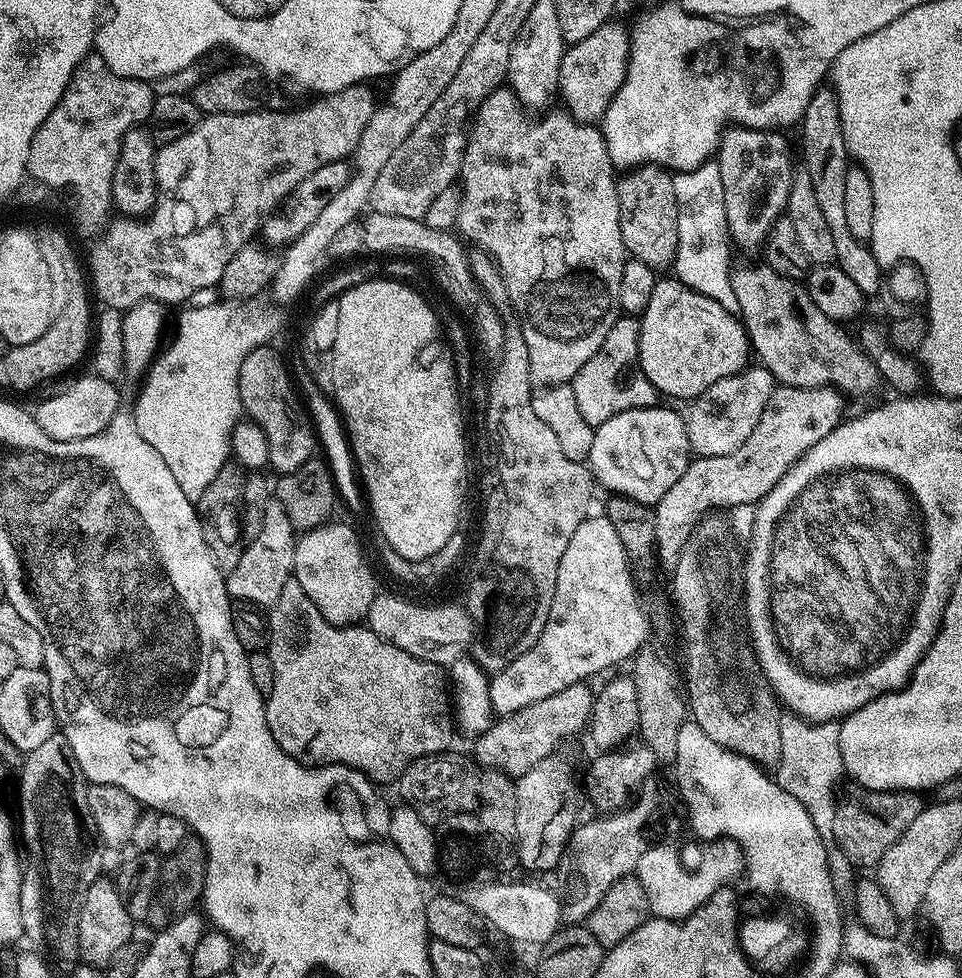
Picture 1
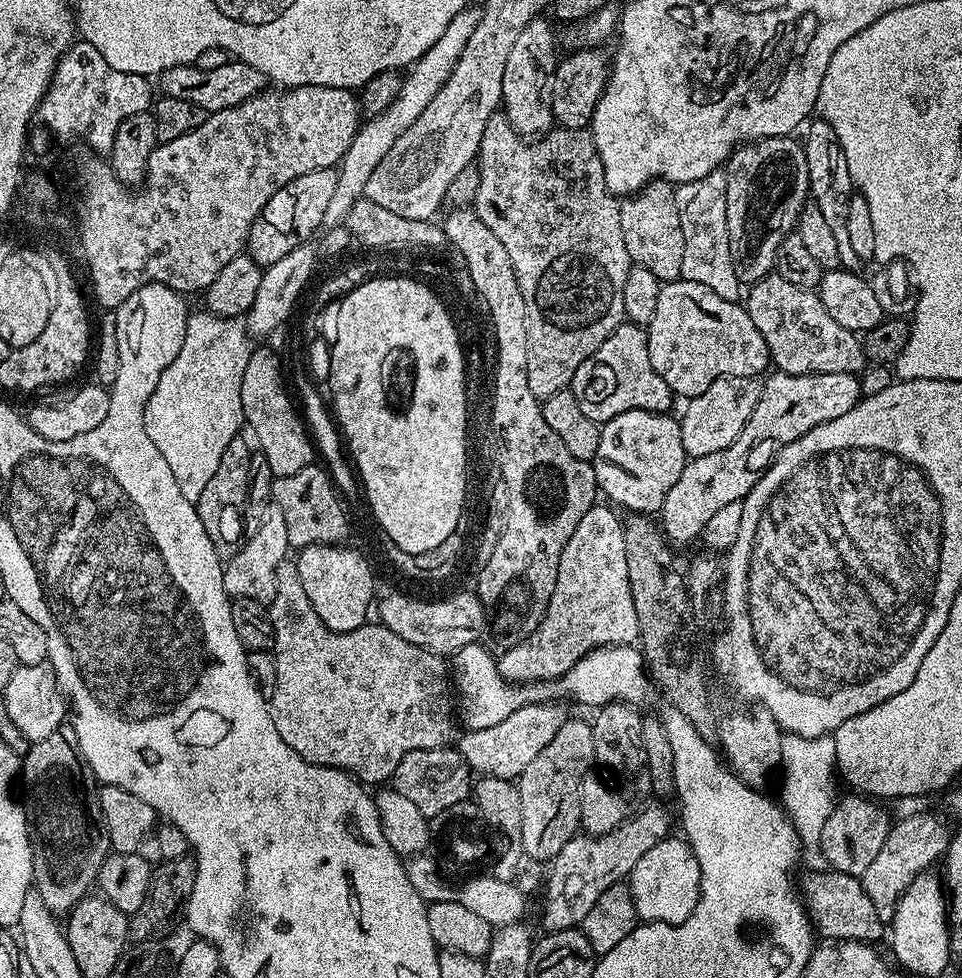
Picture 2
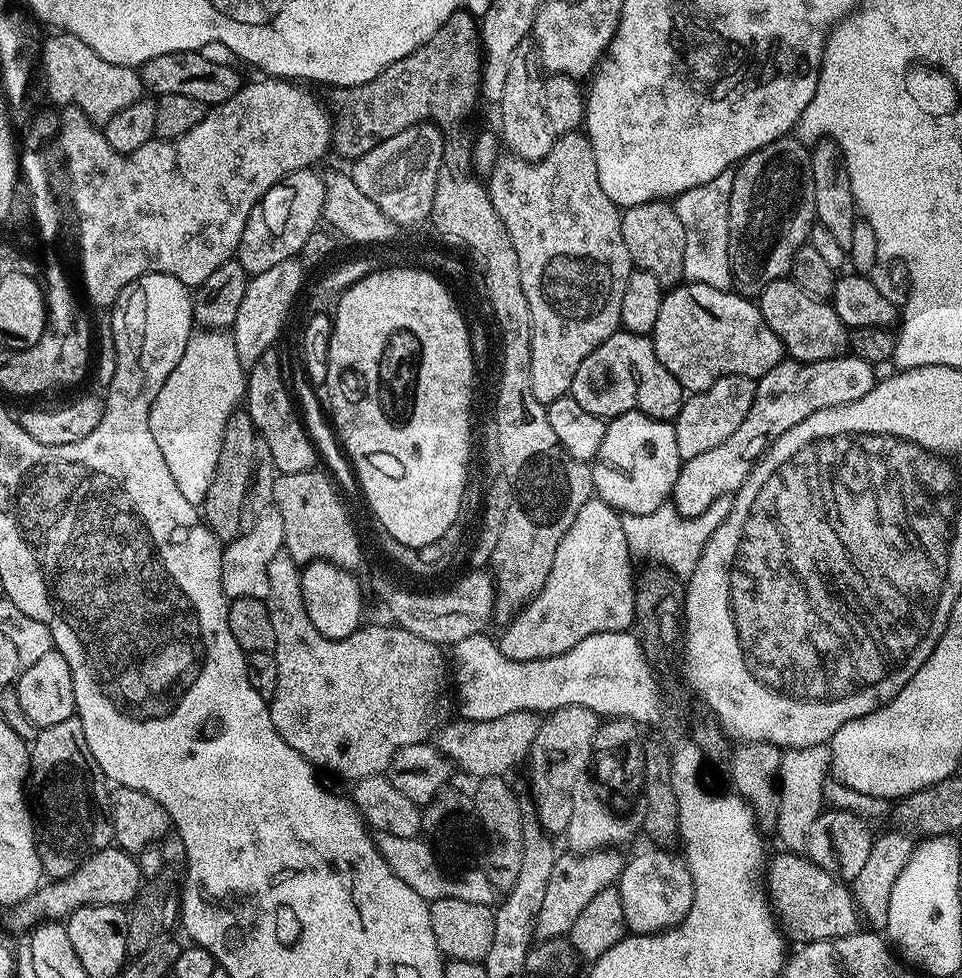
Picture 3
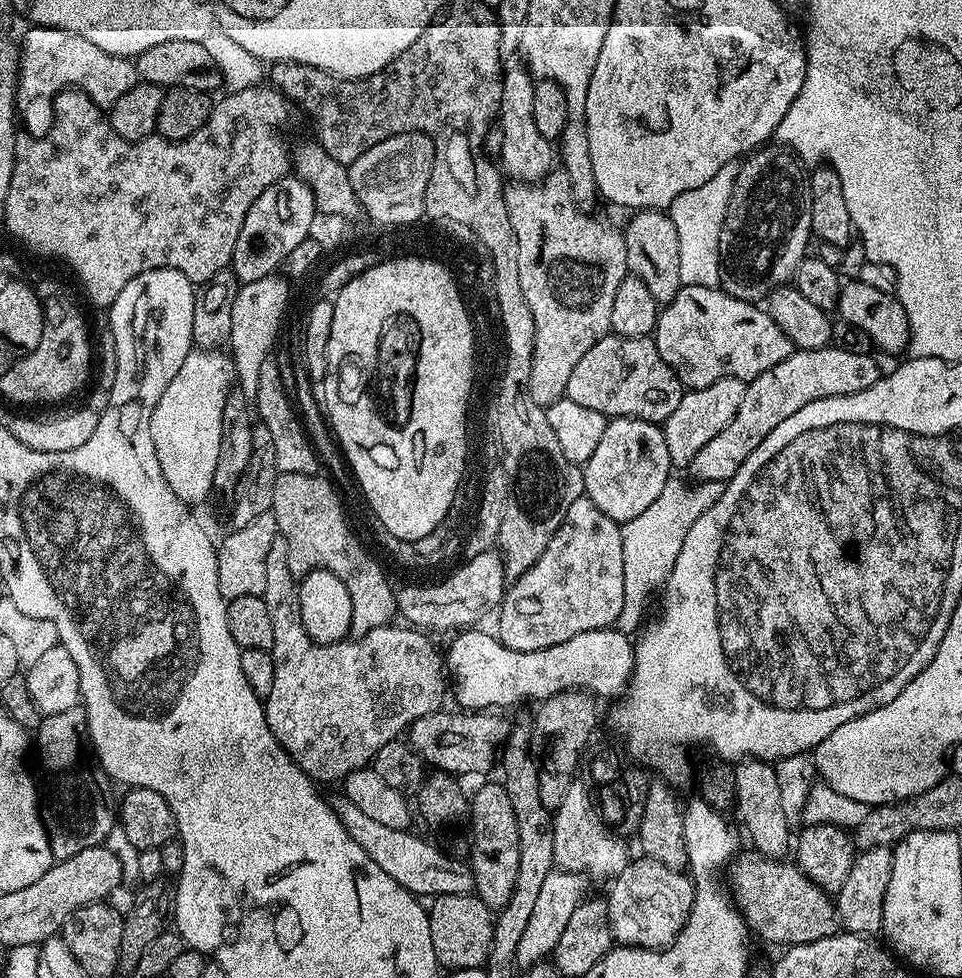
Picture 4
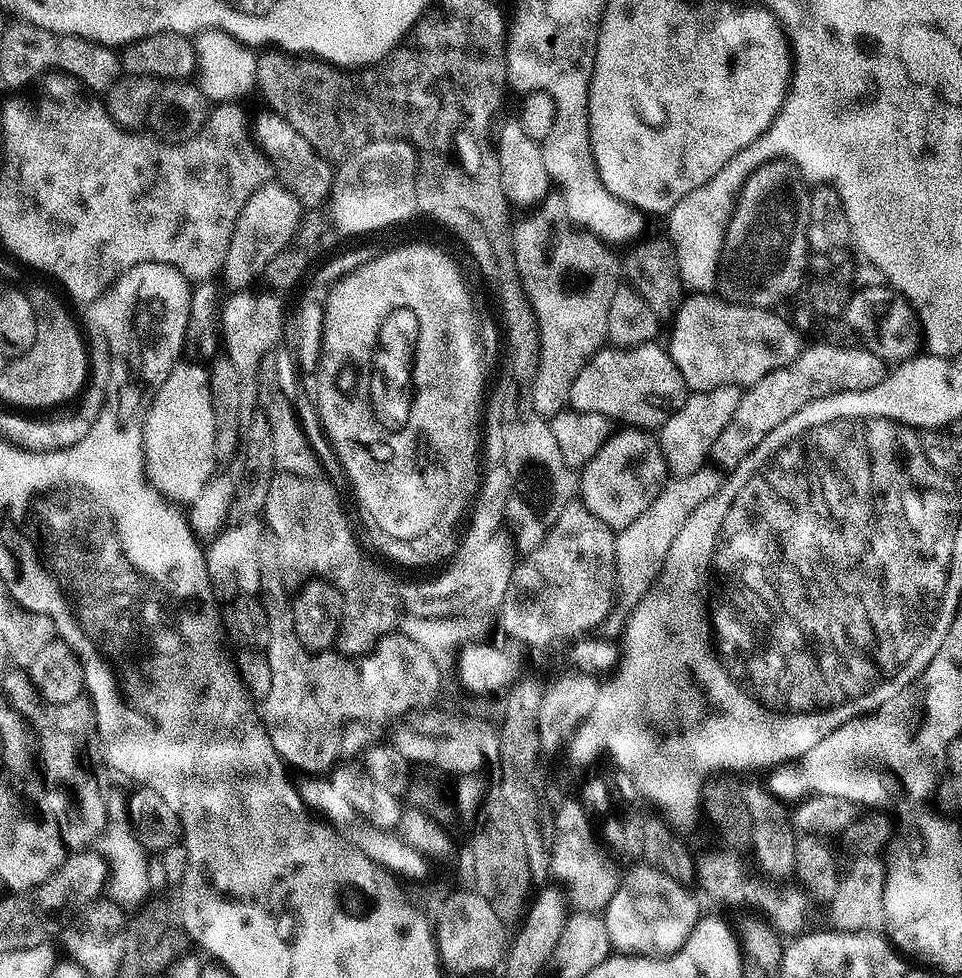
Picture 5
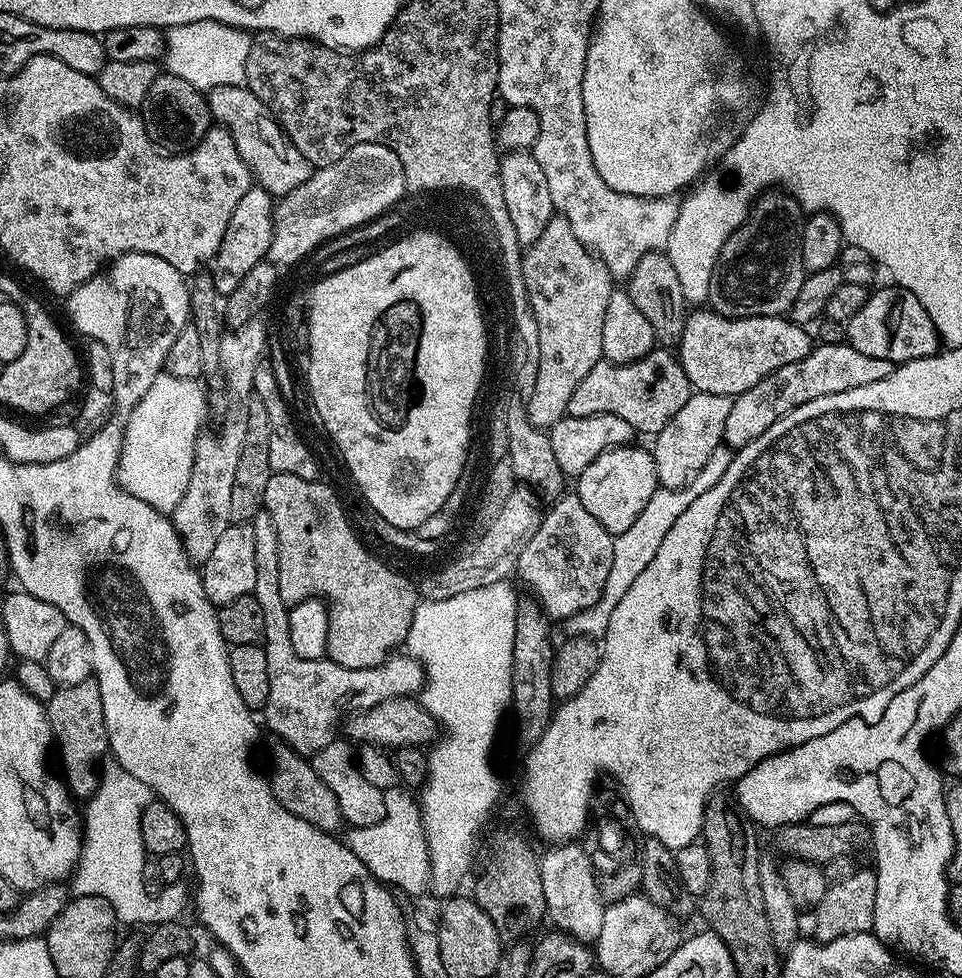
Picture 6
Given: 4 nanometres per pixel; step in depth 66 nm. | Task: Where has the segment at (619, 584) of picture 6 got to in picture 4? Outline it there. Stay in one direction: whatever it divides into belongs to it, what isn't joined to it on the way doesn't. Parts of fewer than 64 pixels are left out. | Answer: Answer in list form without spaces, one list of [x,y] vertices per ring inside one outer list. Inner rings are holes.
[[[669,479],[645,513],[621,525],[624,602],[627,607],[644,603],[654,589],[657,591],[667,581],[689,527],[724,492],[723,481],[701,481],[698,485],[686,486],[676,479]]]

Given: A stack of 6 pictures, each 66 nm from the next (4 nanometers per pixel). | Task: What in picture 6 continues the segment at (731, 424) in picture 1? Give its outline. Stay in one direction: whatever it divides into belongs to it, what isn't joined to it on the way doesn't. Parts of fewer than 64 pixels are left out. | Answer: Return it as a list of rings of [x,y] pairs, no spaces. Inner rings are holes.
[[[696,392],[688,399],[686,406],[682,406],[682,410],[670,418],[667,426],[655,433],[656,445],[651,445],[650,451],[658,466],[661,488],[680,488],[694,481],[714,448],[723,441],[726,417],[730,415],[732,401],[731,396]]]

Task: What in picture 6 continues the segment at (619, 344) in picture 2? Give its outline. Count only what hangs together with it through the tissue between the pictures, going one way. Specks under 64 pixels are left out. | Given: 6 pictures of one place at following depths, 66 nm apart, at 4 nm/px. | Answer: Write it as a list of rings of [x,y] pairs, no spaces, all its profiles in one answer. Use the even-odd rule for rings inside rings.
[[[653,350],[642,359],[629,364],[612,364],[601,358],[594,370],[590,370],[590,374],[578,382],[578,390],[574,390],[574,395],[570,398],[568,415],[615,414],[625,422],[630,422],[637,433],[661,432],[670,418],[674,418],[674,414],[678,414],[678,410],[682,410],[682,406],[686,406],[694,394],[693,386],[686,378],[679,359],[668,352],[671,351]]]

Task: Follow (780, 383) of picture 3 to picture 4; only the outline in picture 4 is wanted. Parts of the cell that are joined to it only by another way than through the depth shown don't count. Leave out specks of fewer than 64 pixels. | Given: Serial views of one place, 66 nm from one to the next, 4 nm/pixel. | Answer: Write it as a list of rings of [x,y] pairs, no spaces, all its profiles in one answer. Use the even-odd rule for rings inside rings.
[[[833,346],[818,350],[793,350],[785,360],[778,362],[778,366],[770,366],[770,370],[758,374],[758,378],[747,381],[748,389],[742,398],[742,406],[738,406],[738,414],[730,426],[722,430],[722,434],[710,438],[710,442],[706,442],[706,446],[695,455],[686,469],[687,475],[692,475],[691,479],[696,482],[731,480],[745,458],[764,441],[766,434],[770,434],[774,426],[786,422],[790,414],[798,414],[802,406],[810,406],[810,402],[831,396],[858,394],[874,386],[882,375],[874,357]]]

